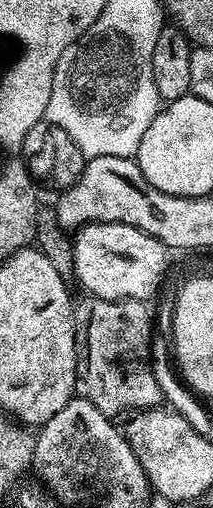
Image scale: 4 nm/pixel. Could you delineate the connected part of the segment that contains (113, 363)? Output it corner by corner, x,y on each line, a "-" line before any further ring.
100,298
91,303
86,323
83,326
81,323
78,330
74,385
77,397
89,400
111,420
117,419
117,414
129,415
161,407
164,402
162,392
151,366
149,305
131,298
124,302
109,302

